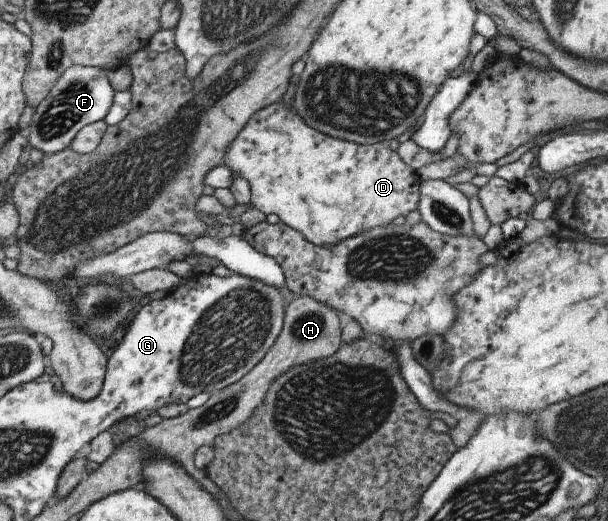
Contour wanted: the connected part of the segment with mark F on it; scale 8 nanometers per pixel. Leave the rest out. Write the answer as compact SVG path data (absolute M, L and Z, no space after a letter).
M72 65L64 70L34 108L25 133L27 144L43 155L54 156L68 148L83 126L103 120L115 93L108 84L105 72L100 67L90 65Z

